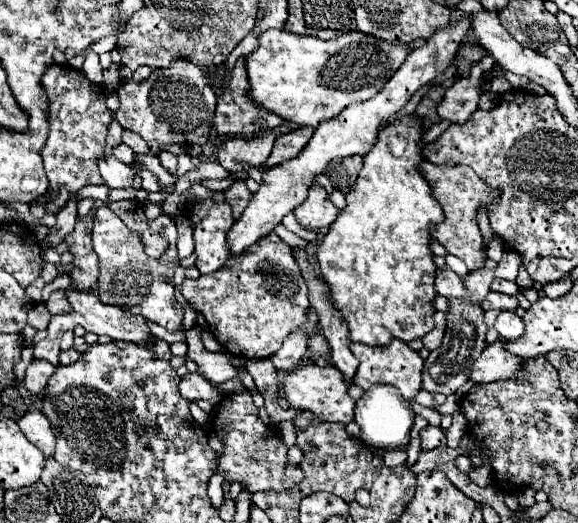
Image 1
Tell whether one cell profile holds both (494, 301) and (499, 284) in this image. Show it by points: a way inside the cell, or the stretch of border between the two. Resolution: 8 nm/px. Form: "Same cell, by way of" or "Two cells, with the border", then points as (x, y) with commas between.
Two cells, with the border (491, 291), (507, 294), (508, 296), (518, 296)

